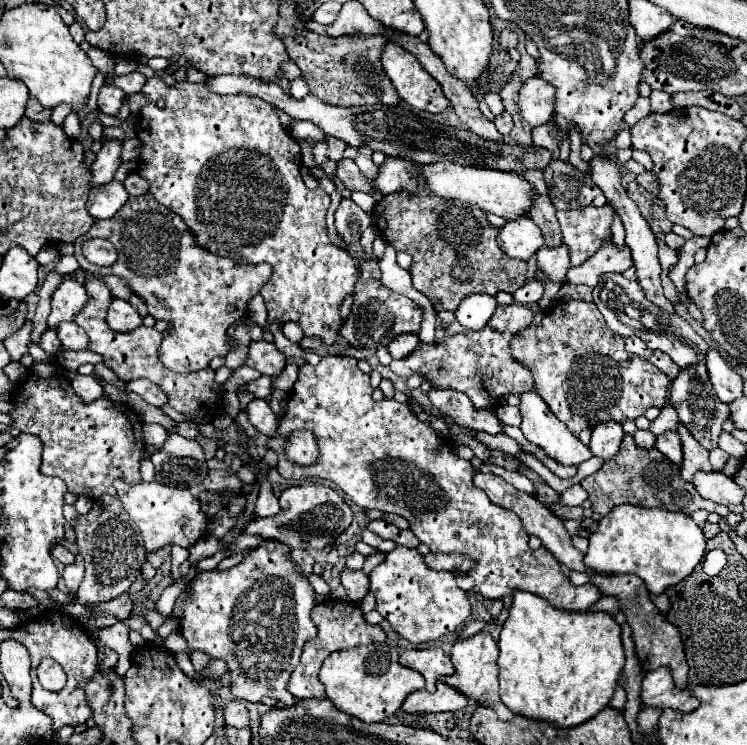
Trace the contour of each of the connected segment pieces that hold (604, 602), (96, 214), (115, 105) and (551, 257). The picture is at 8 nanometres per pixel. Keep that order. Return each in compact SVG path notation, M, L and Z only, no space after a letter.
M602 597L600 603L592 605L590 609L594 609L594 611L608 611L608 613L618 613L618 611L620 611L616 599L612 599L612 597Z
M112 179L110 183L104 183L90 191L86 209L94 219L110 219L124 207L128 197L130 195L128 191L124 191L124 185Z
M104 85L100 89L100 95L98 95L98 107L102 109L102 113L106 115L116 115L122 107L122 101L124 101L124 91L120 91L118 87L114 85Z
M560 243L560 247L540 247L536 253L538 269L542 269L550 281L564 281L564 275L570 269L570 251L568 245Z

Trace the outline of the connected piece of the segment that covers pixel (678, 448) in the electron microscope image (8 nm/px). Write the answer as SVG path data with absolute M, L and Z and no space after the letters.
M676 433L658 435L656 449L662 451L668 459L672 459L672 463L676 463L676 465L682 463L682 441L680 441L680 437Z

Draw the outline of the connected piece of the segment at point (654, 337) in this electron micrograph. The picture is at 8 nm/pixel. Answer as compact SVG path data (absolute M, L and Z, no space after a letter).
M622 273L602 275L600 283L594 287L594 305L606 319L606 325L622 337L640 337L650 349L660 349L672 357L678 367L688 367L700 361L700 355L708 353L708 343L692 329L692 325L680 315L662 313L654 303L644 297L642 287L636 281L626 279Z

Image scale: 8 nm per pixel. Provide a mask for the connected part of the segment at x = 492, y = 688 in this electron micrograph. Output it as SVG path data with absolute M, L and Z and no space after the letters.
M480 631L480 633L472 635L472 637L458 639L454 643L454 647L452 647L450 659L452 659L454 667L456 667L456 671L450 677L444 677L446 685L456 687L464 695L472 697L476 703L492 707L502 721L510 721L514 717L514 713L508 707L504 707L504 703L500 703L500 693L498 693L498 689L500 689L500 685L498 685L498 673L500 673L500 667L498 667L498 643L492 639L490 633Z

